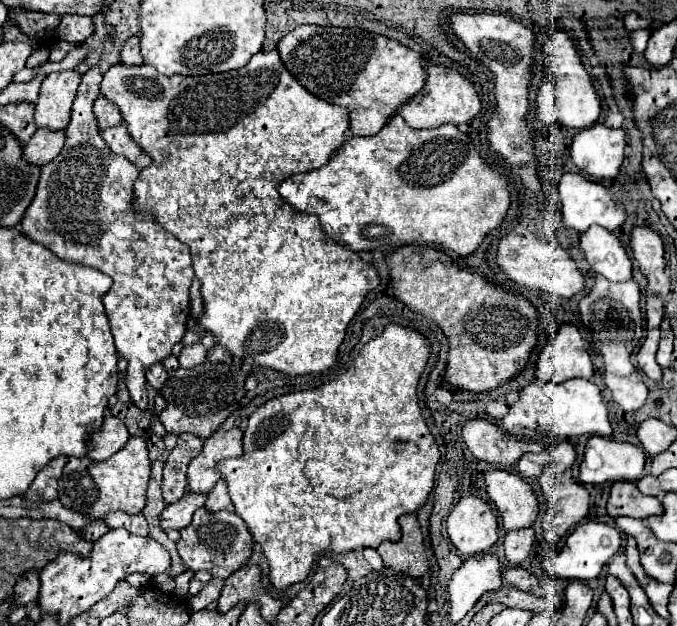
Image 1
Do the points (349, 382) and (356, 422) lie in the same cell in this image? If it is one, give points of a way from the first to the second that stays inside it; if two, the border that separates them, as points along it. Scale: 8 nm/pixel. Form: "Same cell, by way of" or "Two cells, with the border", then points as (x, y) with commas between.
Same cell, by way of (353, 412)

